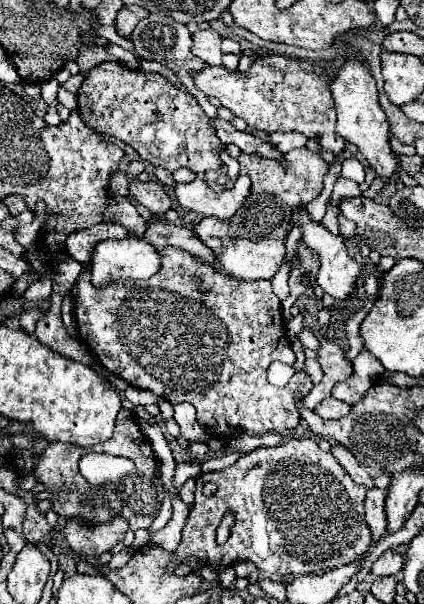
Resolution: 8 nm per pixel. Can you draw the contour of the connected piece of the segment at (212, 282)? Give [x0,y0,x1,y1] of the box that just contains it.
[75,248,313,436]

